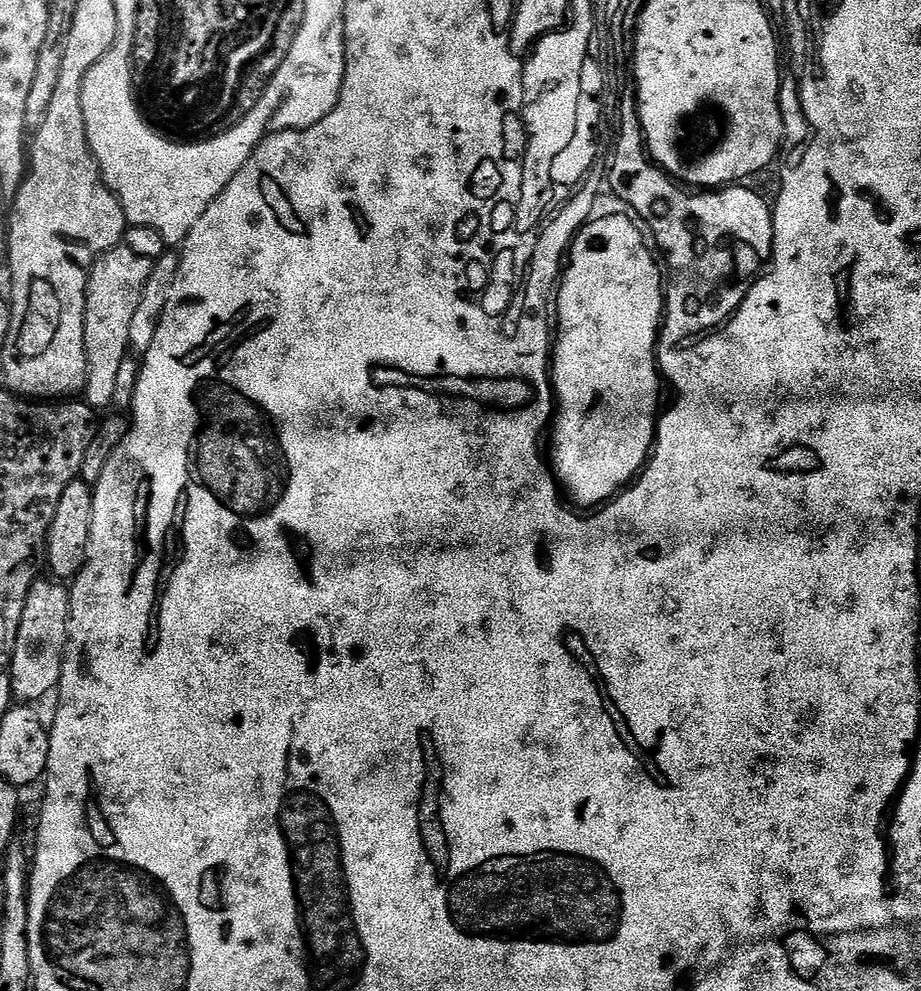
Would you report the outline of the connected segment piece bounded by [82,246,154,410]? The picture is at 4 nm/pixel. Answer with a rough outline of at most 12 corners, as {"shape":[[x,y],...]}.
{"shape":[[117,246],[88,274],[82,396],[113,407],[150,258]]}

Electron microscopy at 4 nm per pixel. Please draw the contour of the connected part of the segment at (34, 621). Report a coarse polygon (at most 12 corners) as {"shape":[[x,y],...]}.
{"shape":[[30,586],[12,651],[12,695],[60,683],[70,592]]}

